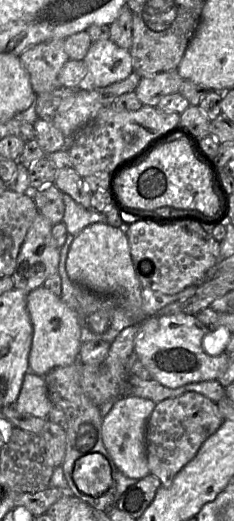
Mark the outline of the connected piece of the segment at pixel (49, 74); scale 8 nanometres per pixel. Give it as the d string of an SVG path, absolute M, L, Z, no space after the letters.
M50 40L31 46L18 56L36 95L51 92L59 86L58 75L69 60L64 40Z

